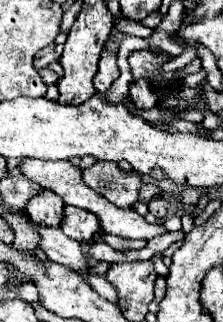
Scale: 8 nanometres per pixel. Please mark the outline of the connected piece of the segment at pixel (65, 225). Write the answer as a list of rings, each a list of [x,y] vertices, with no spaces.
[[[76,206],[64,208],[64,220],[62,220],[62,232],[78,242],[88,242],[94,238],[94,234],[100,228],[100,220],[96,220],[96,214],[88,210],[80,210]]]

